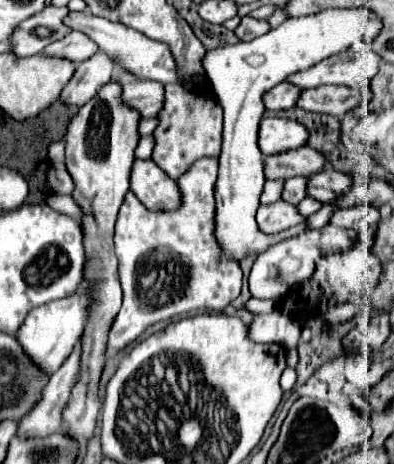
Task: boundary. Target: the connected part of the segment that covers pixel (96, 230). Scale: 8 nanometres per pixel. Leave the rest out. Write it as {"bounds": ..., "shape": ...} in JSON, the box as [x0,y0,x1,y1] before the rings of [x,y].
{"bounds":[65,81,141,441],"shape":[[[109,81],[107,85],[103,85],[103,89],[99,89],[99,93],[87,101],[87,105],[79,107],[77,115],[69,121],[67,125],[67,133],[65,133],[65,145],[67,145],[67,171],[71,173],[73,181],[75,181],[75,191],[73,197],[75,201],[79,201],[79,205],[83,205],[83,209],[91,209],[91,217],[83,217],[83,245],[85,245],[85,253],[87,253],[87,265],[85,265],[85,277],[89,279],[99,279],[99,287],[95,289],[95,297],[97,303],[91,309],[91,317],[87,321],[87,329],[83,331],[83,353],[81,353],[81,361],[83,361],[83,369],[85,373],[81,375],[79,383],[75,385],[75,393],[65,409],[65,425],[67,425],[67,433],[79,441],[89,441],[93,437],[95,425],[97,425],[97,417],[99,417],[99,409],[101,409],[101,401],[97,399],[97,385],[99,385],[99,377],[101,377],[101,369],[105,363],[105,343],[107,343],[107,329],[111,327],[111,321],[121,305],[121,289],[119,289],[119,281],[117,281],[117,257],[113,255],[113,227],[115,227],[115,217],[119,213],[119,207],[123,203],[125,193],[129,191],[129,173],[131,173],[131,165],[135,161],[135,147],[141,139],[139,135],[139,121],[141,121],[141,113],[129,105],[125,105],[125,101],[121,99],[121,83],[119,81]]]}

